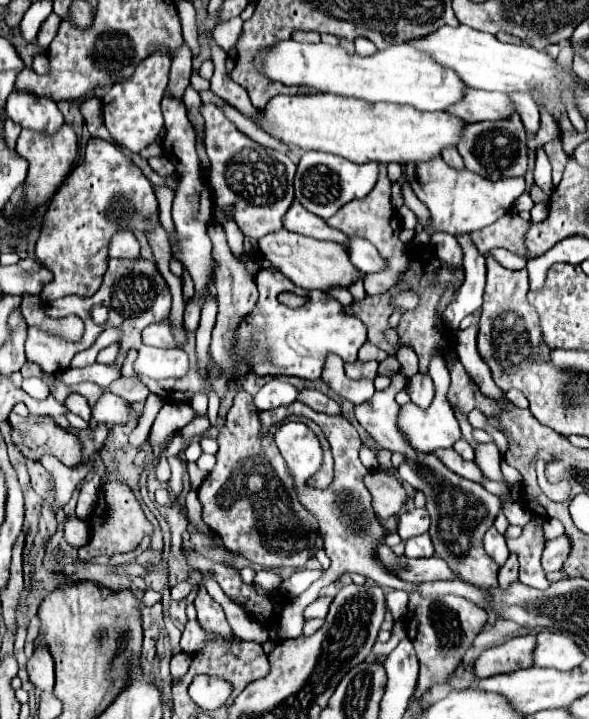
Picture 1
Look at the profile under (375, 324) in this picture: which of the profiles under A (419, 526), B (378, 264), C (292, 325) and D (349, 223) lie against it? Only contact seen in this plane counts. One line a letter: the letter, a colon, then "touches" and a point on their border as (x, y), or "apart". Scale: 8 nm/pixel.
A: apart
B: apart
C: touches (359, 319)
D: touches (377, 296)

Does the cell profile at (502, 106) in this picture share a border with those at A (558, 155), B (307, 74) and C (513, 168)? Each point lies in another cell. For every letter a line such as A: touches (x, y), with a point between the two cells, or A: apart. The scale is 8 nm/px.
A: apart
B: touches (459, 102)
C: touches (493, 120)

